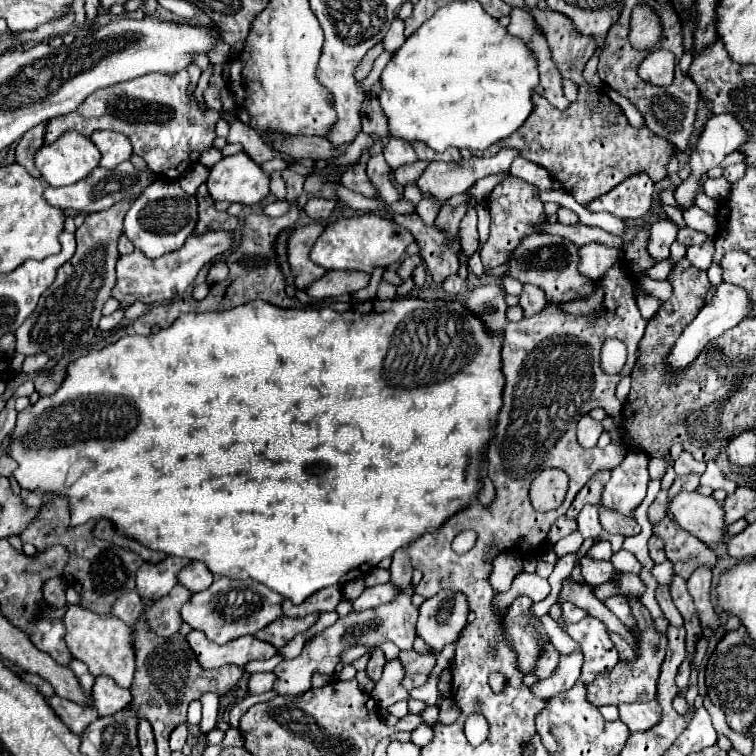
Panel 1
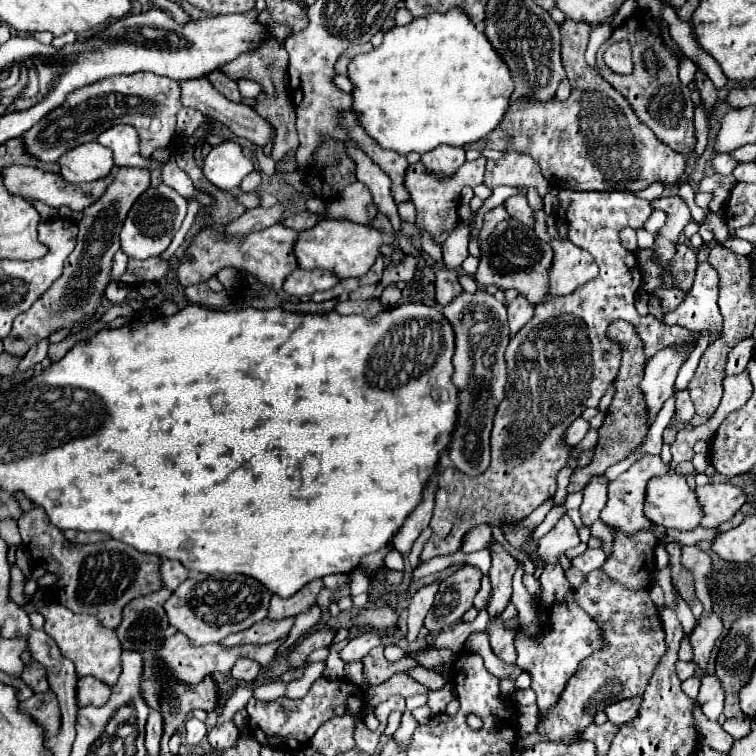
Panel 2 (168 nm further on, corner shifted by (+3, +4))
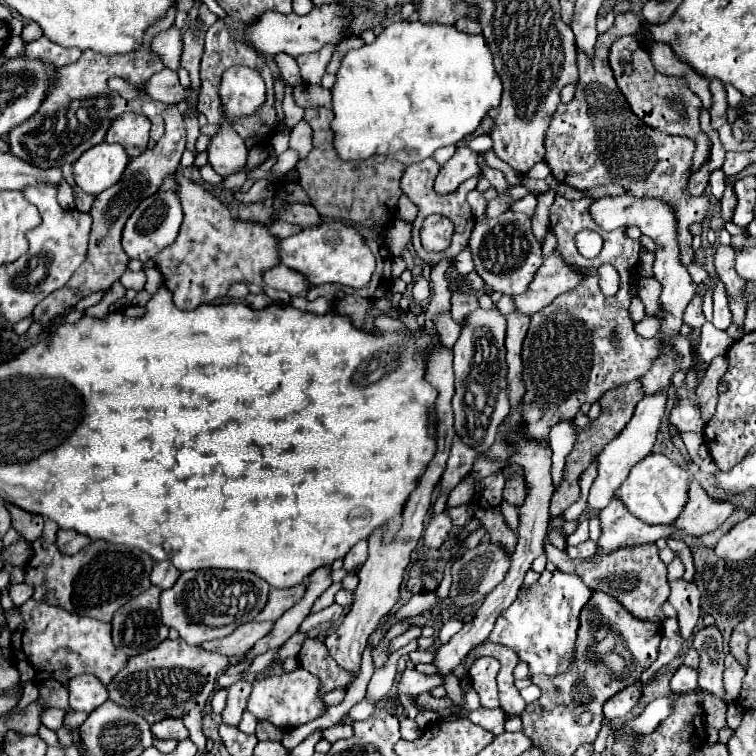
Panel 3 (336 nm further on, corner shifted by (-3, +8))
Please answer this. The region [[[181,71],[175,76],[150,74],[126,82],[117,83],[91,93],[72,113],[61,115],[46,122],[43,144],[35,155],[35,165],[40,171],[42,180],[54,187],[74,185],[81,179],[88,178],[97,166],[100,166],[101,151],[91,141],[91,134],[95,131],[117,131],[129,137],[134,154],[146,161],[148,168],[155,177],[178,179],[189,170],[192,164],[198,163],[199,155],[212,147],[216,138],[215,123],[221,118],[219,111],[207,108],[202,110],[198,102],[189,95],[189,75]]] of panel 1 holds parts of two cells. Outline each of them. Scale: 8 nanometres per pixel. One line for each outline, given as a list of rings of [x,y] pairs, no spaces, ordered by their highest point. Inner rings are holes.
[[[181,71],[180,74],[175,74],[172,77],[163,74],[150,74],[99,89],[88,95],[81,106],[72,113],[61,115],[46,122],[43,144],[48,145],[57,141],[67,131],[76,131],[85,138],[91,138],[91,134],[95,131],[117,131],[129,137],[134,154],[146,161],[153,176],[178,179],[189,170],[192,164],[198,163],[199,155],[203,151],[212,147],[213,140],[216,138],[215,123],[221,118],[219,111],[210,108],[202,110],[198,102],[189,95],[190,77],[187,73],[187,71]]]
[[[67,131],[57,141],[42,144],[35,155],[35,165],[46,184],[61,187],[88,178],[100,166],[101,158],[101,151],[91,138]]]

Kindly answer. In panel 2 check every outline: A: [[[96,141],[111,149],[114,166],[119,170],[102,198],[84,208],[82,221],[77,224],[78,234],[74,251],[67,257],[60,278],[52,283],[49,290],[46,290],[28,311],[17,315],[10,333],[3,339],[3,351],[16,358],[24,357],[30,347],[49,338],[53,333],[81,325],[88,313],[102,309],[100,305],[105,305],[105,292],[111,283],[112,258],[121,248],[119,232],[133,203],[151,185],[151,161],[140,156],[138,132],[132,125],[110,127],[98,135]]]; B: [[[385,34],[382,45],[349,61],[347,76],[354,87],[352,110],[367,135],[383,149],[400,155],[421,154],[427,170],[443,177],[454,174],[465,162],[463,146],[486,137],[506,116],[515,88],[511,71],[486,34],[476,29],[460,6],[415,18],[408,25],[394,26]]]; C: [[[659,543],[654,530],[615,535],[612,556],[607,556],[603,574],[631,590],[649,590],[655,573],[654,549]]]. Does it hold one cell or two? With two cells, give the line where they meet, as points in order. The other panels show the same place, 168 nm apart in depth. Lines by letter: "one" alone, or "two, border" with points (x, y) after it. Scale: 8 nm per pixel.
A: two, border (119, 168), (121, 166), (148, 168)
B: two, border (462, 146), (439, 145), (421, 154)
C: one

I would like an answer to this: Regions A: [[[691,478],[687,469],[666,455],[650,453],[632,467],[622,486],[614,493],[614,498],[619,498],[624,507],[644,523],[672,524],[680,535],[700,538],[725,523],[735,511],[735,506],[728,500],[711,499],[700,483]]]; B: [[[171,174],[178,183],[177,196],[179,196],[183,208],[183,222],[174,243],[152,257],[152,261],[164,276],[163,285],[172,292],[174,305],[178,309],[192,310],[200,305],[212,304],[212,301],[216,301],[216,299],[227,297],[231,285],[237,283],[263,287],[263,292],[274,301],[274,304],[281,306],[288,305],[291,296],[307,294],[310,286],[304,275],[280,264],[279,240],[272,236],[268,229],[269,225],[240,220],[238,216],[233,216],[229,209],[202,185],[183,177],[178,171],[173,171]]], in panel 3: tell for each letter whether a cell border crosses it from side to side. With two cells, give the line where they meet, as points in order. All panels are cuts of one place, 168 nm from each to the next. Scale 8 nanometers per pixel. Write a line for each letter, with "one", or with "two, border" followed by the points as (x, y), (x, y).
A: two, border (691, 479), (688, 483), (687, 499), (683, 509), (672, 523)
B: two, border (279, 264), (272, 266), (262, 275), (263, 282), (290, 296)

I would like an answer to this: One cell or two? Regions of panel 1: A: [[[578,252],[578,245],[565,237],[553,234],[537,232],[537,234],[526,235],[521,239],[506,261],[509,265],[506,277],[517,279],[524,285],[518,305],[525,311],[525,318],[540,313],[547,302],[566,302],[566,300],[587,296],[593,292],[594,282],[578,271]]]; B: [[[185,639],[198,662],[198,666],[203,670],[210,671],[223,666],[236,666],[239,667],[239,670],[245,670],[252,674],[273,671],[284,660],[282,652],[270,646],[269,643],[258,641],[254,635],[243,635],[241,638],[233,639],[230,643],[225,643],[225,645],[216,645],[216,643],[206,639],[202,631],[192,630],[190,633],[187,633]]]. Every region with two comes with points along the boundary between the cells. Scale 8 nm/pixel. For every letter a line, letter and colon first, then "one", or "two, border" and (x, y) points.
A: two, border (524, 285), (526, 283), (536, 285), (543, 292), (547, 301)
B: two, border (279, 651), (268, 659), (251, 660), (244, 669)

